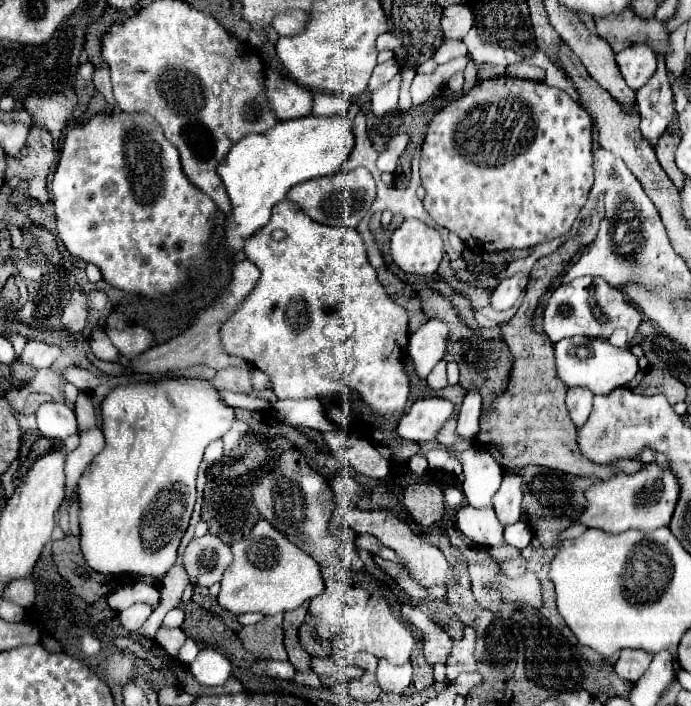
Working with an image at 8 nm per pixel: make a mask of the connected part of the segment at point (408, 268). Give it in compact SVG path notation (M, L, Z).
M404 220L392 234L390 252L400 270L408 274L428 276L434 274L442 256L442 236L420 220Z

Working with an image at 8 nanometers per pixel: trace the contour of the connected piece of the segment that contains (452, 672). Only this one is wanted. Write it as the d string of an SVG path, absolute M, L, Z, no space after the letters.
M464 626L464 636L462 640L456 640L452 644L450 656L446 660L446 674L450 680L456 680L460 672L474 672L476 670L476 660L474 660L474 642L476 642L476 632L470 626Z

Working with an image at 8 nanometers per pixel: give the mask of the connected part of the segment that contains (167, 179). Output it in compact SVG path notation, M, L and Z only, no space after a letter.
M146 112L96 114L88 122L72 128L64 138L50 188L58 238L70 254L96 264L104 280L116 288L162 298L182 288L190 280L190 274L200 272L208 258L206 244L210 240L216 206L210 196L192 186L184 176L178 150Z

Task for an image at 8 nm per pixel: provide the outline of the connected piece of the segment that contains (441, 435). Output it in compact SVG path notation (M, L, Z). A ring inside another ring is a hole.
M452 416L444 422L440 432L436 434L436 442L444 444L444 446L450 446L450 450L454 450L456 448L456 446L452 446L454 444L454 430L456 430L456 416Z

